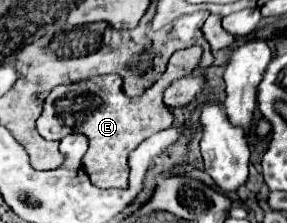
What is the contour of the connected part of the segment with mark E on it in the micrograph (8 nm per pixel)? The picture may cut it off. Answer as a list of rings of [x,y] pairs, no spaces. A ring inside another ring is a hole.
[[[106,74],[106,76],[96,76],[84,82],[76,82],[76,84],[56,86],[44,100],[44,108],[38,118],[38,132],[46,140],[60,140],[62,136],[68,136],[74,132],[84,134],[90,142],[90,148],[84,156],[84,170],[90,182],[98,188],[124,188],[128,184],[126,160],[128,160],[128,154],[132,152],[132,98],[124,94],[120,76]]]

